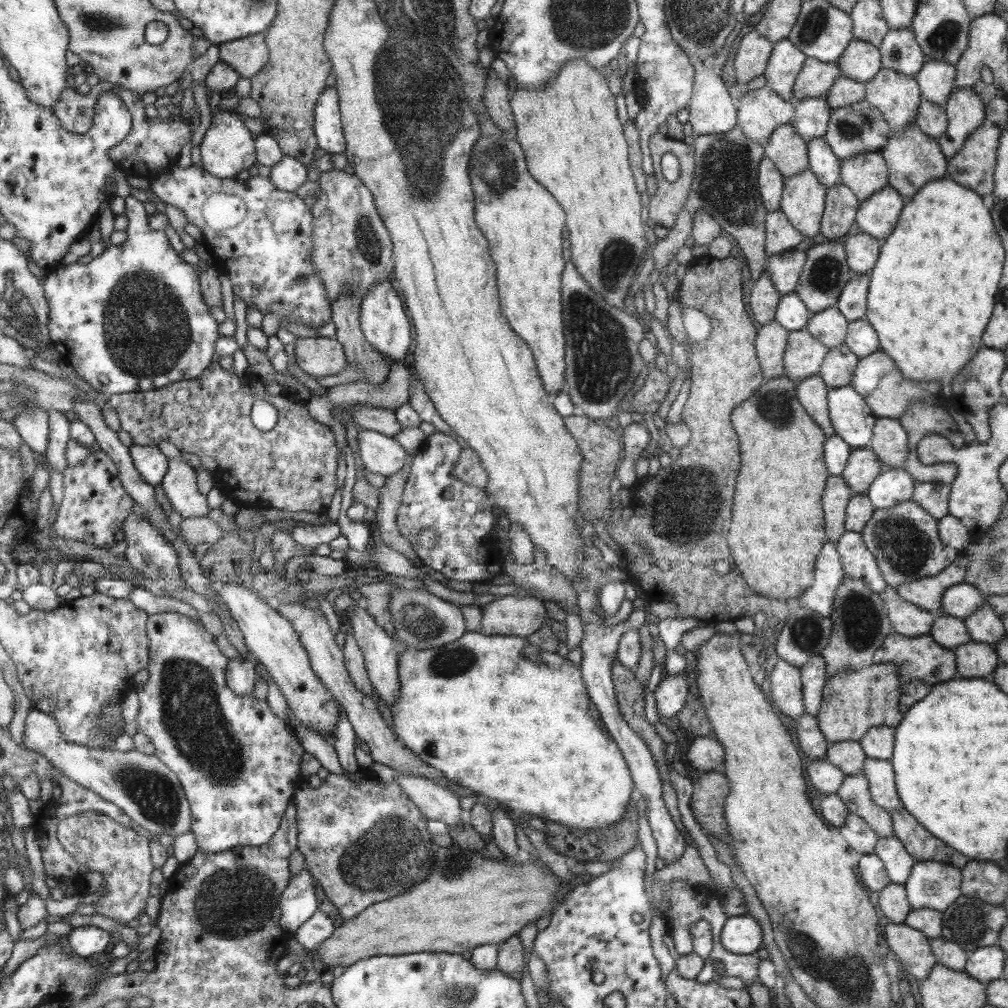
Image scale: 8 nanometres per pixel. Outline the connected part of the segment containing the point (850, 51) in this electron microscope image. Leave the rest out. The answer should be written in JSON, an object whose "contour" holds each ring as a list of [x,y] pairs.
{"contour":[[[854,38],[837,62],[841,75],[864,84],[873,81],[882,70],[881,52],[878,49],[873,43]]]}

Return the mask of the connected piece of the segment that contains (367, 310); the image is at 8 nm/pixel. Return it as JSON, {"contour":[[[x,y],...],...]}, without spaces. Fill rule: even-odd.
{"contour":[[[390,277],[378,281],[377,285],[370,288],[369,292],[362,298],[361,329],[364,331],[365,337],[373,343],[374,348],[394,362],[404,360],[404,356],[408,354],[413,324],[410,324],[410,320],[402,308],[402,300],[396,294],[396,290],[392,288],[390,281]]]}

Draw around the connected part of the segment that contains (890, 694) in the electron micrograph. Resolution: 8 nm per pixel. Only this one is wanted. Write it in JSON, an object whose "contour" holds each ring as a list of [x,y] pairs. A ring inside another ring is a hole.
{"contour":[[[891,662],[872,664],[860,670],[844,670],[836,676],[830,676],[825,686],[821,711],[816,716],[821,733],[833,744],[859,742],[873,727],[896,728],[904,718],[900,705],[902,688],[900,673]]]}

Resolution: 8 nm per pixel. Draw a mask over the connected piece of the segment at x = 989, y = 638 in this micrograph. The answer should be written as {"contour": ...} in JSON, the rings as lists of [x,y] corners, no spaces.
{"contour":[[[987,601],[964,621],[974,642],[984,642],[994,646],[1007,635],[1000,615]]]}

